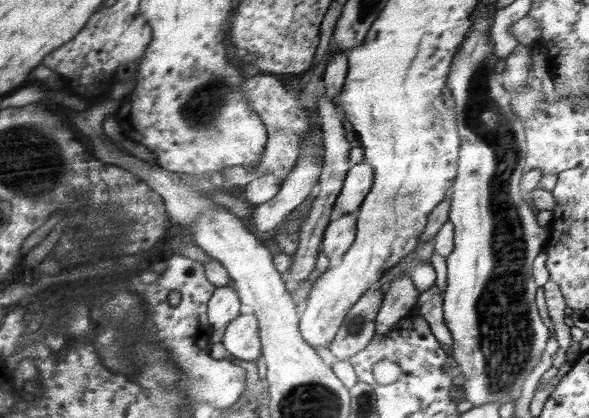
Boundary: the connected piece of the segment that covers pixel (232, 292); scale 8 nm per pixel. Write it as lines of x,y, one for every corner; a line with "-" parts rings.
231,285
216,287
207,305
207,317
213,329
227,327
240,314
240,304
239,294

